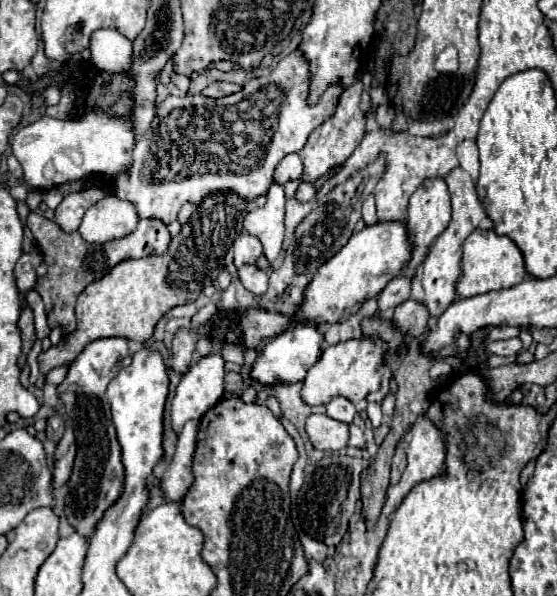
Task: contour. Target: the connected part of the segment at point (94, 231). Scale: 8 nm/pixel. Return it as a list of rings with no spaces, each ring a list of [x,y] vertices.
[[[106,195],[86,211],[78,233],[88,243],[104,245],[108,241],[126,237],[136,229],[136,225],[138,217],[132,203],[122,201],[116,195]]]

